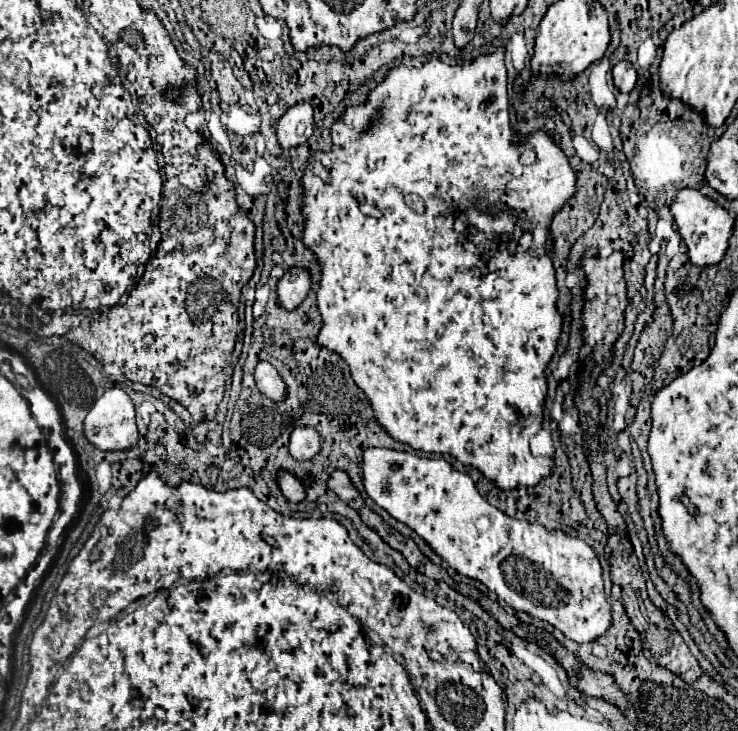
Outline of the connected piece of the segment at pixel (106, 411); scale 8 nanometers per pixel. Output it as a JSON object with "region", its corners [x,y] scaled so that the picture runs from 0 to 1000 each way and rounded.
{"region":[[[164,531],[145,534],[112,577],[115,599],[134,616],[172,616],[186,607],[183,561]]]}

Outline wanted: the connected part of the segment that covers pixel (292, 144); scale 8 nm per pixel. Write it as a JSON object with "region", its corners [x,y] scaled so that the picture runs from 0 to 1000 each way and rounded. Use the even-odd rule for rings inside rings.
{"region":[[[416,140],[392,148],[375,170],[375,192],[381,202],[402,202],[424,183],[424,148]]]}

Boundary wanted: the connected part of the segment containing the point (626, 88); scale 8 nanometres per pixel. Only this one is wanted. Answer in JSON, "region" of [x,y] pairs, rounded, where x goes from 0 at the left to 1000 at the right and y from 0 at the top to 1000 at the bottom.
{"region":[[[836,85],[828,98],[831,98],[831,112],[839,126],[855,126],[860,120],[863,101],[860,101],[855,85]]]}

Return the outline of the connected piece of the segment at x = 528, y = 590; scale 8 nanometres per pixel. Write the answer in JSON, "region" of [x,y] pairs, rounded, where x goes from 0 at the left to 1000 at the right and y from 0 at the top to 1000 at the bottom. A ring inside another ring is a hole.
{"region":[[[497,613],[492,621],[492,659],[497,676],[535,711],[557,720],[622,785],[649,793],[695,834],[744,851],[779,878],[801,878],[828,856],[828,829],[820,821],[814,772],[804,750],[760,725],[744,728],[733,717],[717,717],[682,703],[646,673],[636,648],[617,643],[606,629],[570,627],[524,613]]]}

